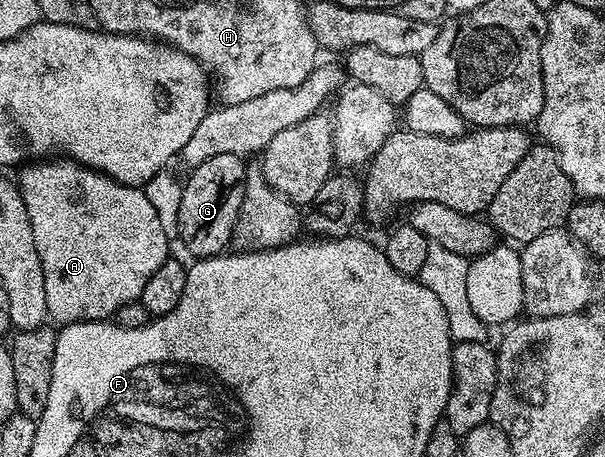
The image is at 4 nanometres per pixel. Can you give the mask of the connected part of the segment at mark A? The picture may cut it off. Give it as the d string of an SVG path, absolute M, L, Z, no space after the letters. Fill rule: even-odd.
M59 159L56 165L43 165L47 163L27 163L18 170L17 184L21 199L25 199L25 211L29 211L29 227L33 227L33 243L37 243L37 255L41 255L41 271L45 275L45 303L47 304L47 316L53 322L59 321L60 326L72 325L78 321L105 321L114 318L117 307L125 307L125 303L139 300L141 291L145 291L145 283L149 283L149 275L161 267L169 259L167 245L169 239L165 230L157 219L157 211L153 211L149 199L143 193L142 188L133 185L122 185L98 173L88 165L80 165L70 159Z

